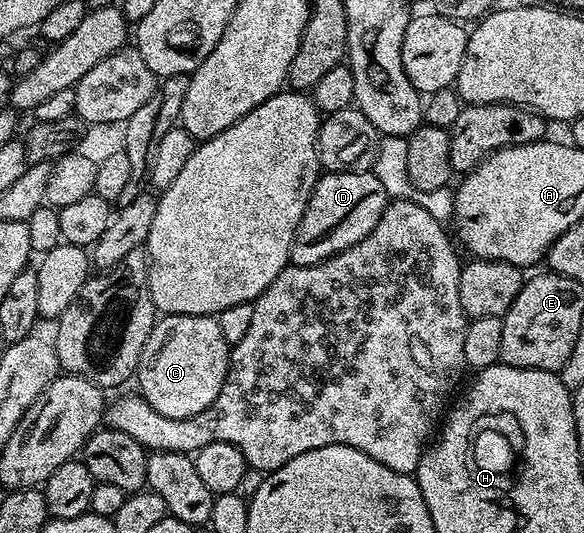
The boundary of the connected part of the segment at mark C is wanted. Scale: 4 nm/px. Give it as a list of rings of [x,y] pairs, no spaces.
[[[183,313],[163,316],[155,320],[154,329],[148,335],[148,343],[144,343],[136,374],[137,392],[155,411],[168,419],[188,419],[192,415],[200,415],[200,411],[204,411],[218,398],[220,387],[224,387],[224,379],[230,370],[231,348],[220,331],[220,323],[213,316]]]

